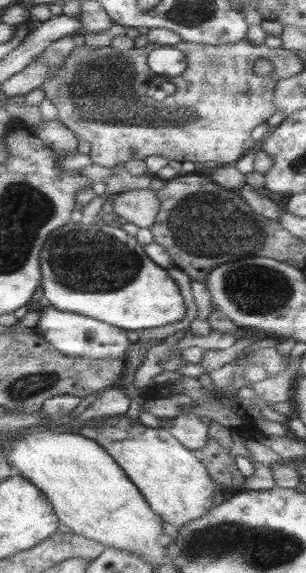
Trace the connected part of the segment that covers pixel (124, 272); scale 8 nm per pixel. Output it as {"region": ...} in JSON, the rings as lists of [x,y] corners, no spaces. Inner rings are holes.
{"region":[[[69,221],[68,224],[51,231],[39,251],[39,270],[42,296],[57,310],[85,315],[129,332],[173,324],[184,317],[185,306],[177,284],[166,274],[164,268],[145,256],[144,247],[134,237],[118,226]]]}

